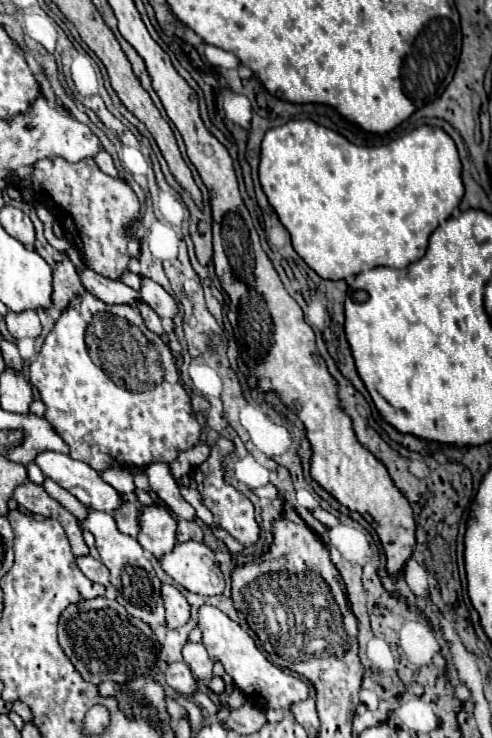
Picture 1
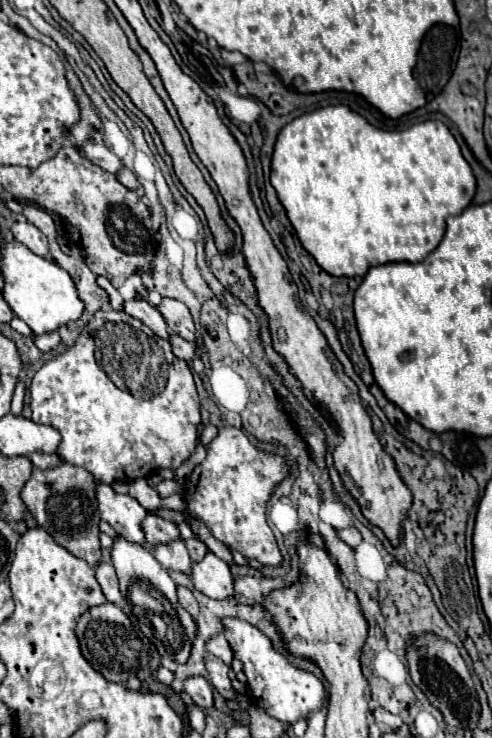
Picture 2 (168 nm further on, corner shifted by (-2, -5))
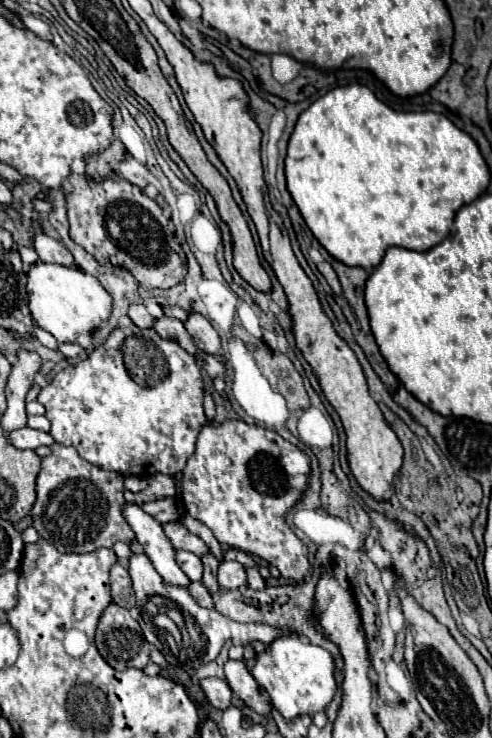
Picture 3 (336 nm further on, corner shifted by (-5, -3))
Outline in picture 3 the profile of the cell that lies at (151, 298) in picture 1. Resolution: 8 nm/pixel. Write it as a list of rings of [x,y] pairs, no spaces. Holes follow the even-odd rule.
[[[191,313],[187,323],[185,323],[185,329],[189,331],[189,335],[193,337],[195,345],[209,353],[209,355],[215,355],[215,357],[221,357],[221,341],[219,341],[219,335],[217,331],[213,329],[213,325],[201,317],[199,313]]]

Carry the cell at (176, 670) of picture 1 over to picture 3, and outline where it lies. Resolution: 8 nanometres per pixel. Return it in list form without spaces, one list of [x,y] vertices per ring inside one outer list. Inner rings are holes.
[[[211,677],[211,679],[203,679],[201,681],[201,687],[207,695],[207,701],[215,707],[215,709],[227,709],[231,705],[231,687],[227,685],[225,679],[217,679],[217,677]]]

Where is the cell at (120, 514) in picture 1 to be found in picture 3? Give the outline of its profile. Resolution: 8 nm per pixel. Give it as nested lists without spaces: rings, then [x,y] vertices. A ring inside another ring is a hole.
[[[179,521],[167,523],[167,525],[163,525],[163,529],[175,549],[185,549],[185,551],[191,551],[199,557],[203,557],[203,553],[209,553],[209,547],[205,545],[205,541],[199,539],[197,535],[191,535]]]

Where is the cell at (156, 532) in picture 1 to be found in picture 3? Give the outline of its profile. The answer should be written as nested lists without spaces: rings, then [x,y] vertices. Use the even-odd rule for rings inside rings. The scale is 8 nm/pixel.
[[[177,551],[177,563],[181,565],[183,573],[191,579],[191,581],[201,581],[203,575],[203,563],[197,555],[187,553],[187,551]]]

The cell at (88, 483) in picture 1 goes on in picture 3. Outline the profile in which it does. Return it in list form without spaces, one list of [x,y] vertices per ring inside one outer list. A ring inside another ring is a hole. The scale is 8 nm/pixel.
[[[125,505],[123,509],[127,523],[137,535],[137,541],[145,547],[145,555],[151,559],[155,565],[157,573],[175,587],[189,587],[189,577],[179,569],[175,561],[175,549],[171,541],[167,541],[167,535],[163,533],[161,523],[157,523],[151,515],[147,515],[141,507],[137,505]]]

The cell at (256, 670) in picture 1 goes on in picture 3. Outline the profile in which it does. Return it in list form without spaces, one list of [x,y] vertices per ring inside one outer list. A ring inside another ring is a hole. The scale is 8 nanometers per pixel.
[[[297,635],[279,637],[271,643],[269,651],[257,655],[257,665],[253,667],[253,677],[271,695],[273,707],[285,717],[293,719],[305,713],[323,711],[337,693],[335,681],[335,661],[333,655],[319,647],[301,641]]]

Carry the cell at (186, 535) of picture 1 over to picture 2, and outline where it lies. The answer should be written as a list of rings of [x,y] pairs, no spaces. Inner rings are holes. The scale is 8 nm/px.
[[[188,539],[186,541],[186,547],[188,547],[188,553],[190,553],[190,557],[192,557],[192,561],[200,561],[204,555],[206,555],[206,551],[208,551],[208,547],[200,541],[200,539]]]

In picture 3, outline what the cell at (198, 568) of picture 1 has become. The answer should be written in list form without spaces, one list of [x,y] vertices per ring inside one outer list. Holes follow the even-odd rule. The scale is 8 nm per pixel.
[[[223,561],[219,565],[217,579],[219,579],[221,589],[239,589],[239,587],[247,585],[245,567],[241,563],[237,563],[237,561]]]

